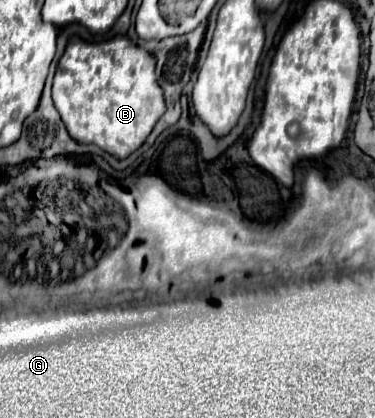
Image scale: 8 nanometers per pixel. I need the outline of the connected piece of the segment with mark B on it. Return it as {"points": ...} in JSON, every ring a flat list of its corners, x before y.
{"points":[[125,35,105,43,69,39,53,79,53,101,75,141,95,143,117,159,137,151,165,113,163,89,155,81,155,57,133,47]]}

